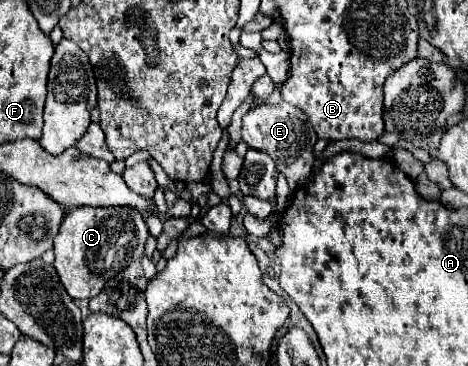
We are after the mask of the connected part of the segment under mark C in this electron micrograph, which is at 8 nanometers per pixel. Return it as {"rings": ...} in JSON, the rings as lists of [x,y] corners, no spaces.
{"rings":[[[76,208],[68,212],[60,224],[60,232],[54,238],[54,268],[60,276],[60,282],[64,284],[66,292],[76,298],[94,298],[110,278],[114,278],[114,272],[120,272],[126,268],[126,264],[140,260],[144,256],[144,246],[150,232],[146,226],[146,220],[142,212],[134,212],[134,208]]]}

